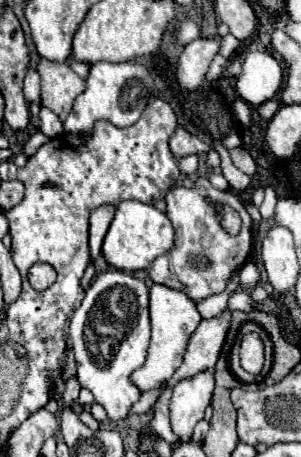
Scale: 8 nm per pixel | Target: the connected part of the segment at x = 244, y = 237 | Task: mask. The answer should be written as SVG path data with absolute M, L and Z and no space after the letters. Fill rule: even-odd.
M200 177L196 181L196 187L192 187L192 189L186 189L182 185L172 187L164 199L168 205L166 215L174 225L176 239L174 239L174 247L152 263L152 267L148 271L150 279L154 283L172 287L176 291L184 291L194 303L202 301L204 297L222 293L226 289L230 277L248 261L248 255L252 249L252 231L250 231L252 221L250 221L248 211L242 205L242 201L232 191L214 189L206 177ZM208 197L228 203L230 207L234 207L240 213L242 229L236 237L224 233L214 207L206 201Z

